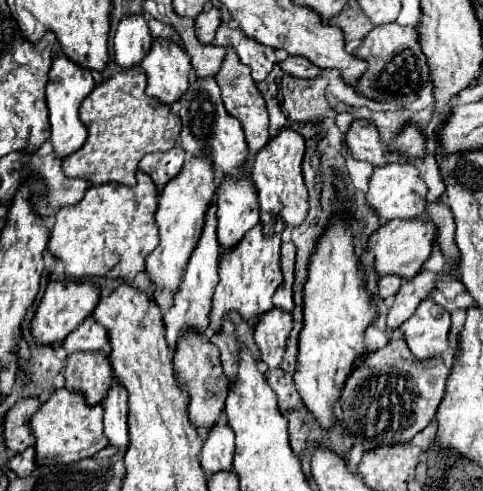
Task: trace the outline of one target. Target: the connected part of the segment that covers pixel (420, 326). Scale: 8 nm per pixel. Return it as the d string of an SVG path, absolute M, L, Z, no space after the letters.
M424 299L416 313L400 325L400 331L416 359L440 355L448 347L450 313L432 299Z

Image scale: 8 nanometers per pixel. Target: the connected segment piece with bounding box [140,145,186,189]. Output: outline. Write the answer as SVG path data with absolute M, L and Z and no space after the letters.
M178 145L178 147L170 149L170 151L166 151L166 153L150 153L150 155L142 157L140 171L148 173L154 179L156 187L162 189L172 177L178 175L184 161L186 161L186 153Z

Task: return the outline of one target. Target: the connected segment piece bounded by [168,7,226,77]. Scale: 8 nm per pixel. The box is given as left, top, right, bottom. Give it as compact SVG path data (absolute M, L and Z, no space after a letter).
M170 7L170 23L168 25L178 29L178 33L184 41L184 47L186 47L188 55L192 57L192 67L194 67L196 75L198 77L208 77L208 75L214 77L220 71L226 49L200 43L194 33L194 19L186 19L186 17L176 15L172 7Z

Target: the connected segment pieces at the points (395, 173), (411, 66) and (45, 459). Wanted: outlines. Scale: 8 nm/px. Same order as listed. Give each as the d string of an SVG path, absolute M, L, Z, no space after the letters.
M392 161L386 167L374 169L366 199L378 211L380 223L386 223L390 219L422 217L428 205L426 195L428 195L428 185L422 181L418 167L412 161Z
M398 23L378 25L366 35L364 43L354 53L366 59L368 63L368 69L356 83L354 91L372 101L392 101L404 105L414 101L420 95L420 91L430 83L430 69L426 57L422 55L422 49L416 41L416 29L410 25L408 27L402 27Z
M64 387L54 391L54 395L36 411L32 417L32 433L36 437L36 461L38 465L66 465L76 463L86 457L94 457L100 449L108 445L102 431L102 405L88 405L86 397L80 393L66 391Z

